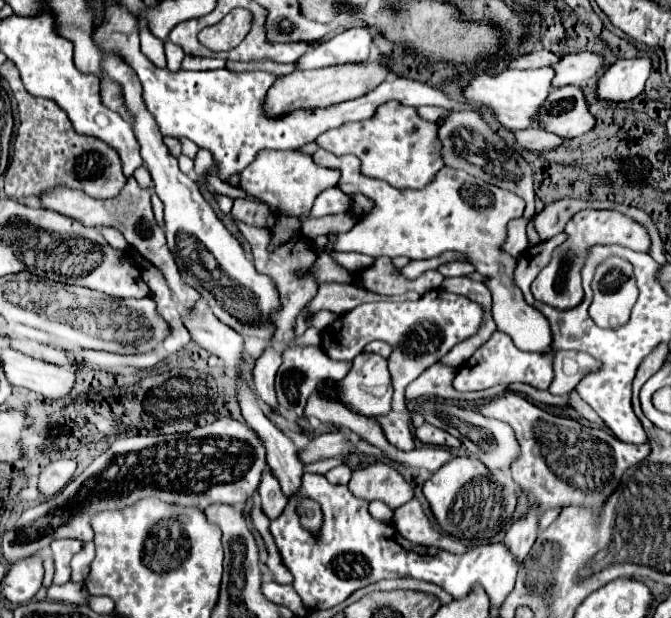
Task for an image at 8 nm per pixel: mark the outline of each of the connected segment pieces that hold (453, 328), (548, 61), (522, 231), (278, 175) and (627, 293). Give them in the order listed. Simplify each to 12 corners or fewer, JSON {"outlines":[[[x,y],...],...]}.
{"outlines":[[[444,288],[368,302],[322,332],[332,360],[392,346],[392,410],[374,420],[416,448],[404,390],[478,332],[480,304]],[[534,50],[510,60],[508,68],[552,66],[560,56]],[[526,218],[510,222],[508,244],[518,258],[528,248]],[[262,150],[238,188],[286,216],[308,214],[340,170]],[[610,256],[594,270],[590,318],[628,322],[638,298],[632,264]]]}

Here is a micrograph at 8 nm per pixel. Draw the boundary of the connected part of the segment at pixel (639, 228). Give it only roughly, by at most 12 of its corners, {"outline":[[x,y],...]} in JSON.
{"outline":[[582,210],[532,282],[558,310],[582,302],[590,246],[648,252],[646,228],[616,210]]}

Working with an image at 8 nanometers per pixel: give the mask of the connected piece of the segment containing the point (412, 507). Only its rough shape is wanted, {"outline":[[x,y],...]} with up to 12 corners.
{"outline":[[410,502],[394,510],[394,526],[422,546],[466,552],[456,538],[430,528],[428,518]]}

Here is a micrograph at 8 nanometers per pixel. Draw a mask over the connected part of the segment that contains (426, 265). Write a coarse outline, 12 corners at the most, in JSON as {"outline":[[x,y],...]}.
{"outline":[[442,254],[430,260],[410,260],[400,274],[408,280],[426,270],[436,270],[450,260],[462,260],[458,254]]}

